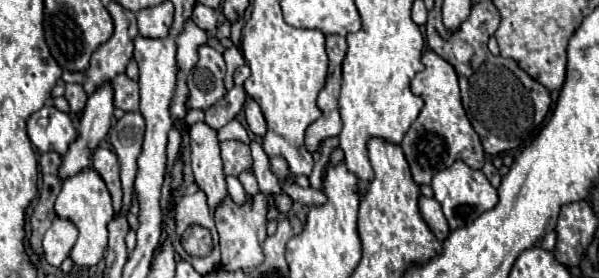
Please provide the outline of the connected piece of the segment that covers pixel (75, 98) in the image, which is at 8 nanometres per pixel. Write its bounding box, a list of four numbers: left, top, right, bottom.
[65,84,87,114]

